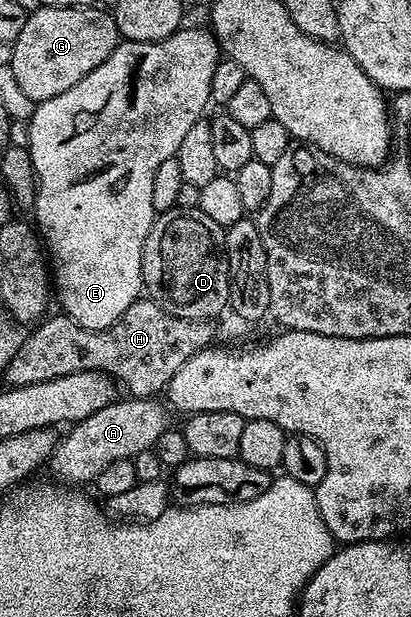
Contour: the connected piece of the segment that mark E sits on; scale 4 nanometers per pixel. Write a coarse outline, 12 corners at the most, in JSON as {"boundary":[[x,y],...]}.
{"boundary":[[210,30],[120,42],[38,104],[62,314],[144,290],[153,173],[211,103]]}

